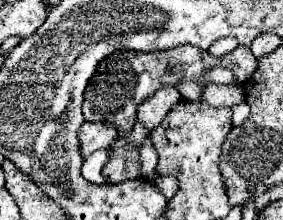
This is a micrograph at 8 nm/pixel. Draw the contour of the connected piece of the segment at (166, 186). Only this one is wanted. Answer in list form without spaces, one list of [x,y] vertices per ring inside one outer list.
[[[162,175],[160,181],[156,181],[156,187],[164,193],[166,199],[170,199],[176,193],[176,189],[178,189],[178,181],[172,175]]]

